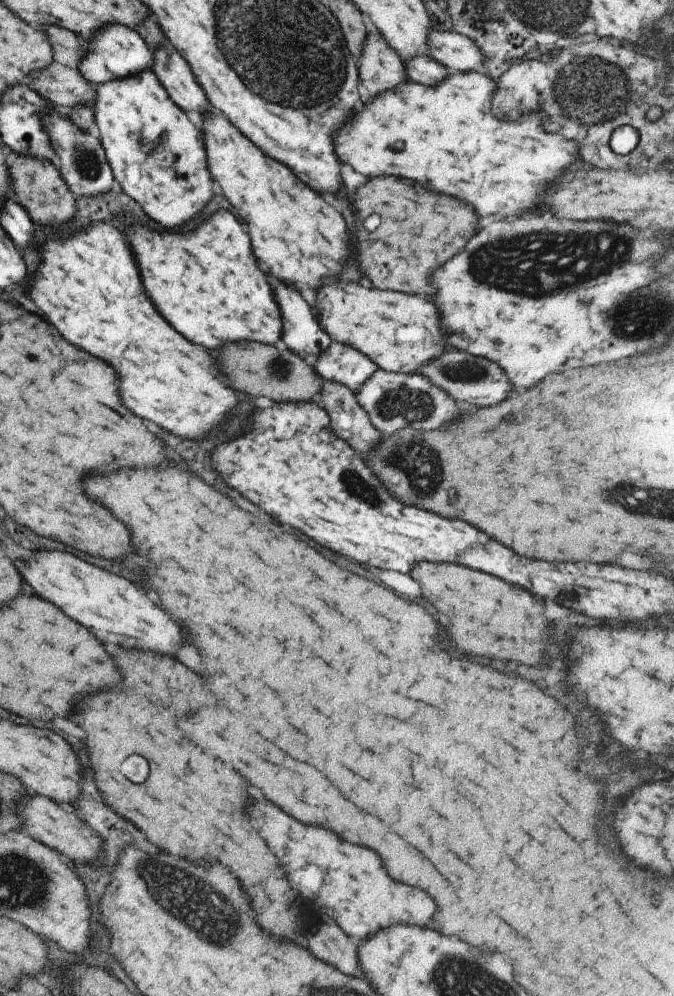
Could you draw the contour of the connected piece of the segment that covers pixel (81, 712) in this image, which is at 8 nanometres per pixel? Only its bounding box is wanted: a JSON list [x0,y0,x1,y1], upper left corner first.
[75,650,301,938]

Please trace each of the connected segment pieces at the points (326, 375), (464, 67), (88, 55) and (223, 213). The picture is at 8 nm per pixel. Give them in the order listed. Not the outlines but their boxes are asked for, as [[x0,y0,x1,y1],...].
[[311,341,377,393],[427,30,483,72],[77,24,153,84],[120,210,281,351]]

